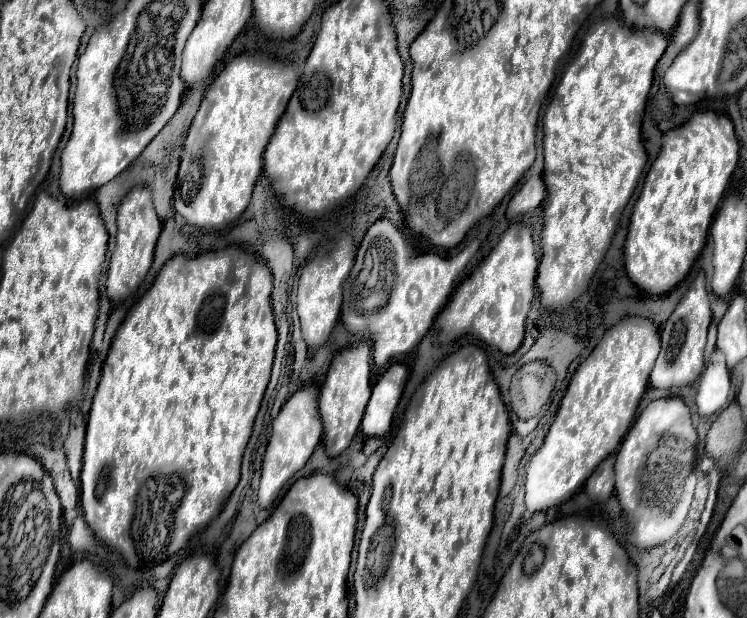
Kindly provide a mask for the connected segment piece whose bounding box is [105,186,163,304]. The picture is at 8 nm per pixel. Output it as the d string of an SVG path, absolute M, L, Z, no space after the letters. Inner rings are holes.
M137 186L123 198L123 202L119 206L119 214L117 214L117 228L119 228L117 246L113 250L109 270L107 270L107 282L105 282L107 296L111 298L113 304L117 304L137 292L139 284L145 280L145 276L151 268L151 262L153 262L153 250L155 250L163 224L155 214L149 188Z

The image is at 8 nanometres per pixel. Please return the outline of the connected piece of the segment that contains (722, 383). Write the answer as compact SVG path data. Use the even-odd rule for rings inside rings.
M715 350L699 380L699 390L695 398L699 414L703 418L717 416L727 406L729 390L731 390L731 378L729 368L725 364L725 356L723 352Z

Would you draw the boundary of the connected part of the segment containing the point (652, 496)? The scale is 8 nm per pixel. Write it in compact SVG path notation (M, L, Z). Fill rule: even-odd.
M681 398L653 400L635 420L633 428L627 432L615 460L615 490L617 490L619 504L631 526L629 542L635 544L637 548L641 550L655 548L671 540L677 534L677 530L683 526L695 490L695 480L687 480L695 466L695 456L697 456L695 446L697 446L697 430L693 428L689 406Z

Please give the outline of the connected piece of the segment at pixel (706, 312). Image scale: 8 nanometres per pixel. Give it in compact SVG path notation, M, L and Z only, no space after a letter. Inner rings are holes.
M701 272L693 280L687 294L683 296L683 300L677 304L677 308L669 316L669 320L665 322L665 328L661 332L661 354L651 372L653 388L687 386L699 378L699 374L705 368L703 352L705 352L709 324L711 324L711 308L709 308L709 296L707 296L707 288L705 288L705 274Z

